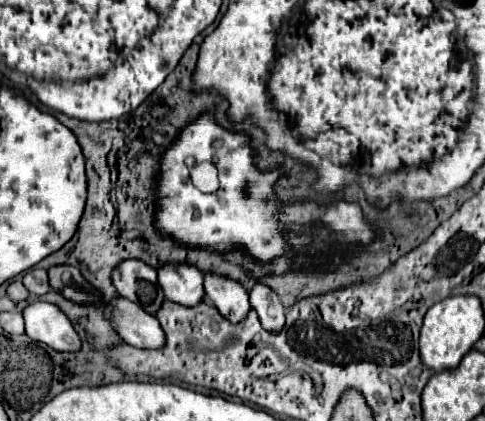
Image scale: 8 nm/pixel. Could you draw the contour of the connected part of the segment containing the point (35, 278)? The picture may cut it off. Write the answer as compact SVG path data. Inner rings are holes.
M28 269L24 279L22 279L24 287L34 293L34 295L44 295L50 291L50 285L48 285L48 275L44 269Z

